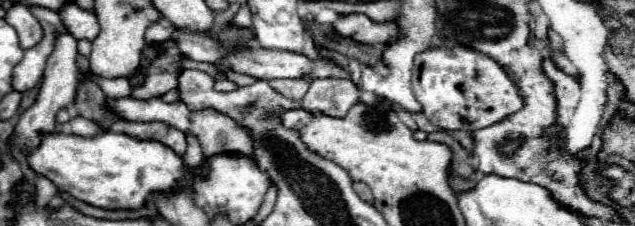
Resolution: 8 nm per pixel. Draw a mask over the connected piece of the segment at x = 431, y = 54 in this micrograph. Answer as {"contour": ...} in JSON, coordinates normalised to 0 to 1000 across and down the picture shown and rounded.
{"contour":[[[696,204],[683,221],[671,221],[652,257],[649,301],[649,398],[655,442],[665,460],[665,504],[693,575],[756,575],[765,558],[775,558],[781,540],[797,531],[809,496],[816,496],[825,469],[825,442],[813,389],[813,363],[800,336],[800,319],[781,283],[772,248],[762,248],[759,230],[750,230],[743,212],[728,204]]]}

